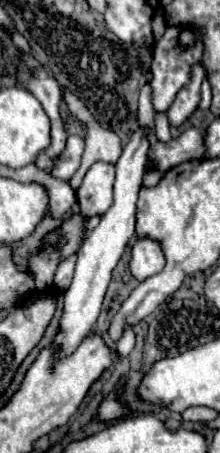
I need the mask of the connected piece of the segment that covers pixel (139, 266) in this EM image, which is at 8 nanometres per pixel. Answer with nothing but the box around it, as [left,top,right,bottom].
[130,239,166,281]

